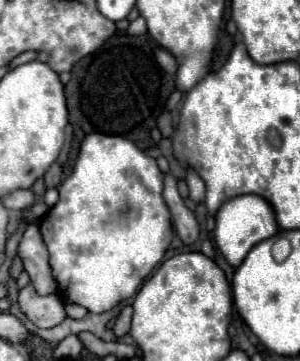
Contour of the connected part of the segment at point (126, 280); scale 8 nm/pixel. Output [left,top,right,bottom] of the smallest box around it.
[39,132,173,314]

